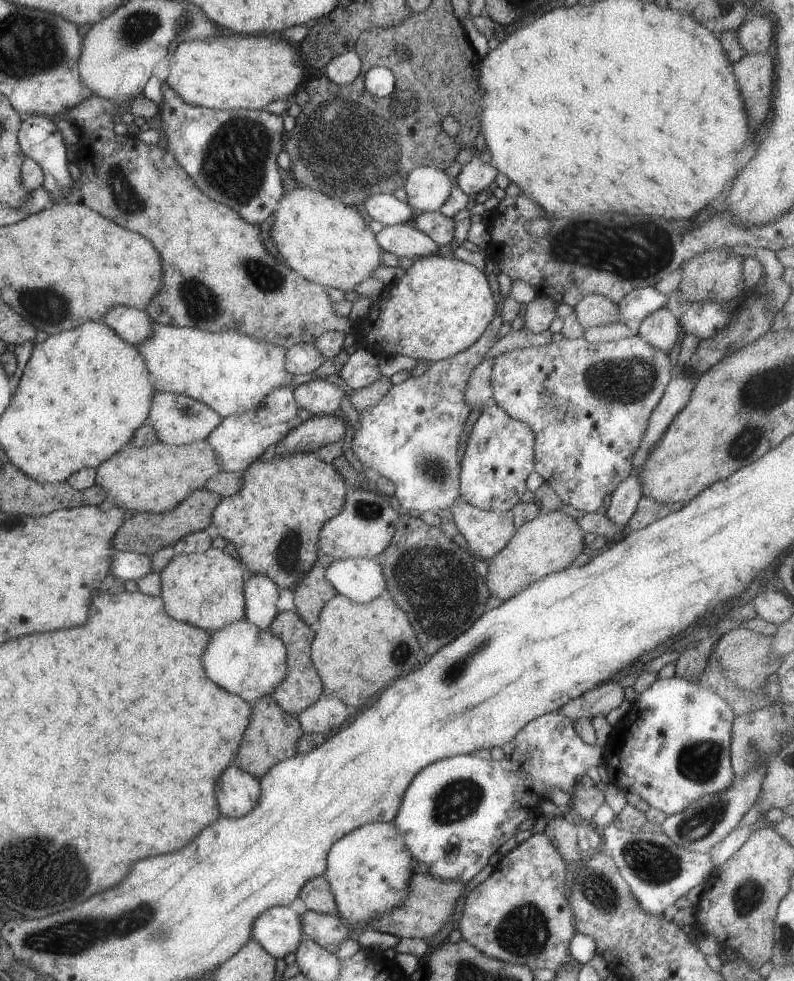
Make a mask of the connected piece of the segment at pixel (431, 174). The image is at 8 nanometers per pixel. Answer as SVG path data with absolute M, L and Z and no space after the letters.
M425 167L414 168L408 172L404 182L403 187L406 191L405 202L412 208L415 214L425 211L437 211L450 195L453 184L454 181L447 177L445 171L435 171Z

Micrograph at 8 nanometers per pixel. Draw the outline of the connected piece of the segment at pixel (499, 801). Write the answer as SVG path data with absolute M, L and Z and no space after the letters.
M543 713L538 717L535 717L531 722L527 722L525 726L521 727L521 730L513 736L511 742L507 744L506 753L504 759L501 760L483 760L480 758L473 758L473 756L451 756L451 758L443 758L439 762L433 762L429 764L427 768L423 768L409 784L403 800L401 800L401 806L399 806L399 812L393 820L397 832L401 835L405 848L410 852L410 855L419 862L425 862L429 866L429 873L438 879L452 880L460 883L467 883L475 874L477 874L486 864L487 858L491 854L498 852L499 847L517 832L517 826L521 824L525 819L529 819L533 814L539 813L539 804L541 801L548 799L547 792L551 788L559 788L563 792L571 793L575 785L579 783L581 776L585 774L586 770L589 770L591 766L598 766L603 764L603 749L600 746L587 745L582 741L577 733L574 731L573 721L567 718L561 713Z

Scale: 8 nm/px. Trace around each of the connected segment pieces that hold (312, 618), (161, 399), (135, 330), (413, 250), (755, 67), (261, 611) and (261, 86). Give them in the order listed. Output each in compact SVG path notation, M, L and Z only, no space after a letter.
M321 551L316 552L313 566L291 590L295 612L310 627L315 627L322 606L335 594L336 590L326 581L324 572L334 561Z
M155 392L146 422L154 428L157 441L181 446L205 439L220 420L220 416L214 410L199 401L183 395Z
M116 306L109 309L99 321L108 324L125 342L138 345L152 333L152 320L141 309Z
M411 223L384 225L374 234L381 250L392 252L397 257L417 259L437 254L438 246Z
M767 52L744 54L732 64L732 71L740 90L748 124L756 128L769 112L772 100L774 66L771 64L771 57Z
M247 574L243 585L245 612L244 620L254 627L269 628L277 614L275 601L279 596L277 585L263 575Z
M276 35L217 36L215 39L179 42L168 60L168 73L164 80L187 104L205 107L214 111L257 110L277 99L291 99L301 87L303 61L297 45L286 42Z

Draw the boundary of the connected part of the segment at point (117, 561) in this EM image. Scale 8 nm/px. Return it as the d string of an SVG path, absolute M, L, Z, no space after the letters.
M131 551L112 552L110 571L114 577L125 580L137 581L151 571L150 555L140 555Z

